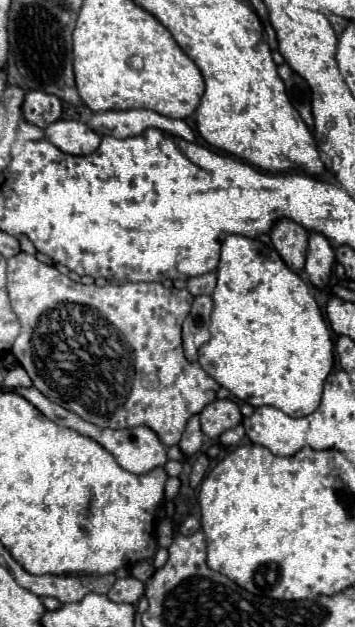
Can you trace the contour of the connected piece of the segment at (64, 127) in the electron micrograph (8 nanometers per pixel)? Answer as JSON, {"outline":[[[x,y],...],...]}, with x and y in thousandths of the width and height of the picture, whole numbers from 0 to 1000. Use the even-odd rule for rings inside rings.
{"outline":[[[161,191],[127,204],[127,220],[172,242],[234,249],[262,246],[279,236],[285,217],[245,198],[217,191]]]}

